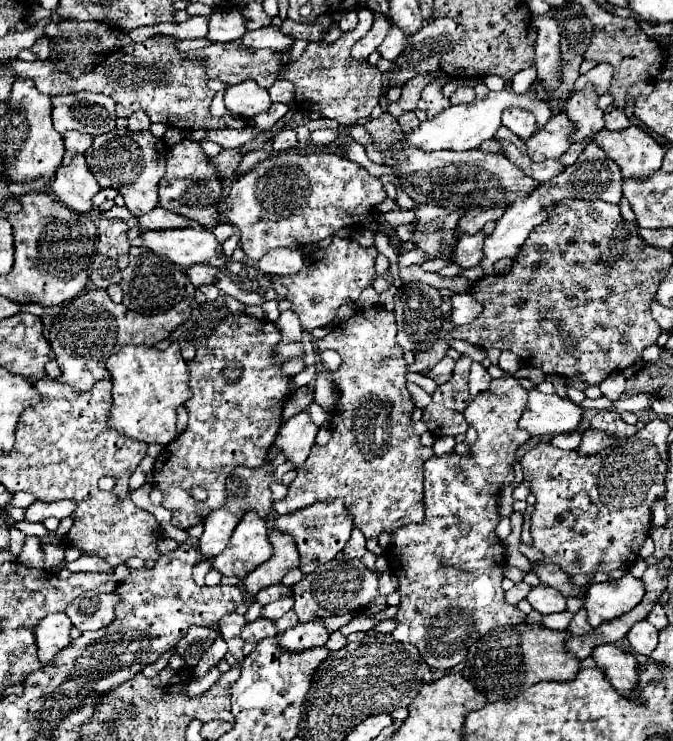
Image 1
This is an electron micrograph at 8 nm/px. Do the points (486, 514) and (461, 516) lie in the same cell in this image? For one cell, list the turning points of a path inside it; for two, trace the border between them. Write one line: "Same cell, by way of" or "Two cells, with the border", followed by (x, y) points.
Same cell, by way of (474, 518)

